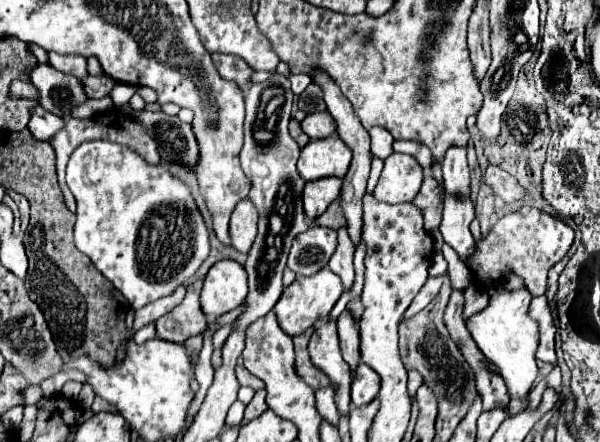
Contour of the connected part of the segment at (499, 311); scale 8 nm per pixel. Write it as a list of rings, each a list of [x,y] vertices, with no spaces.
[[[502,291],[490,299],[490,305],[474,315],[466,327],[470,329],[474,341],[478,343],[480,351],[498,367],[508,393],[510,393],[510,413],[516,415],[524,411],[528,391],[536,379],[538,367],[536,367],[536,347],[538,347],[538,325],[528,317],[528,305],[530,305],[530,291]]]

